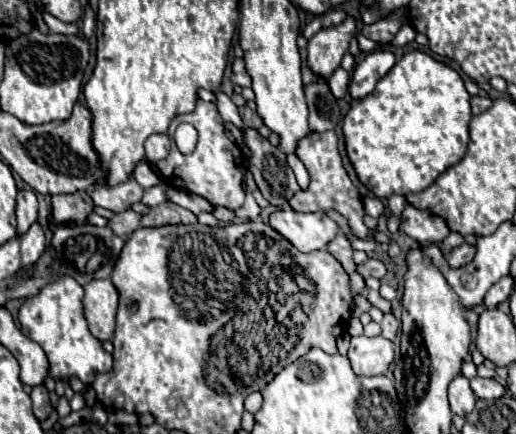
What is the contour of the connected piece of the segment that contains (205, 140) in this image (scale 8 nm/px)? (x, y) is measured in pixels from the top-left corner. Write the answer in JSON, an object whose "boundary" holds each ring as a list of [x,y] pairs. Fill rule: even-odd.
{"boundary":[[[199,99],[193,113],[177,115],[171,121],[171,125],[167,129],[167,137],[171,139],[171,151],[169,151],[167,159],[157,163],[157,169],[167,183],[171,183],[175,189],[183,189],[183,191],[195,193],[199,197],[205,197],[215,207],[221,205],[221,207],[235,211],[243,205],[243,201],[245,201],[245,191],[241,187],[241,179],[243,179],[243,159],[241,157],[243,155],[241,155],[239,147],[225,135],[223,119],[221,119],[215,103]],[[179,123],[191,123],[199,131],[199,141],[191,155],[183,155],[175,147],[173,133]]]}

